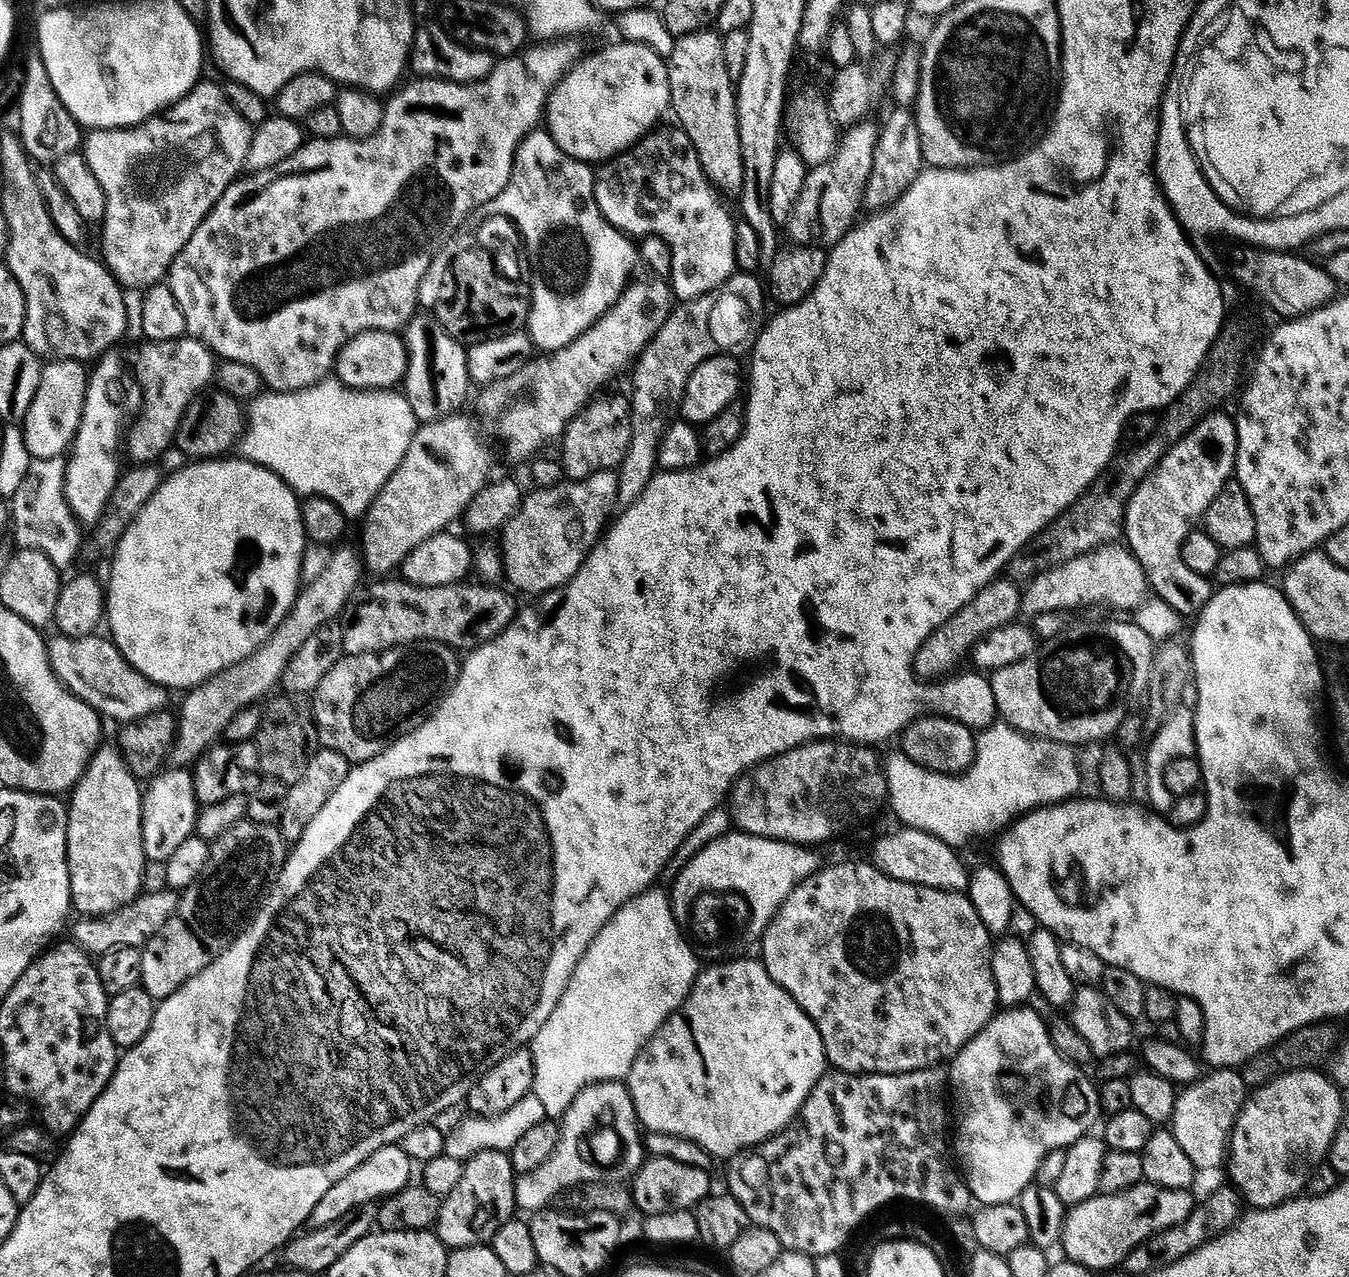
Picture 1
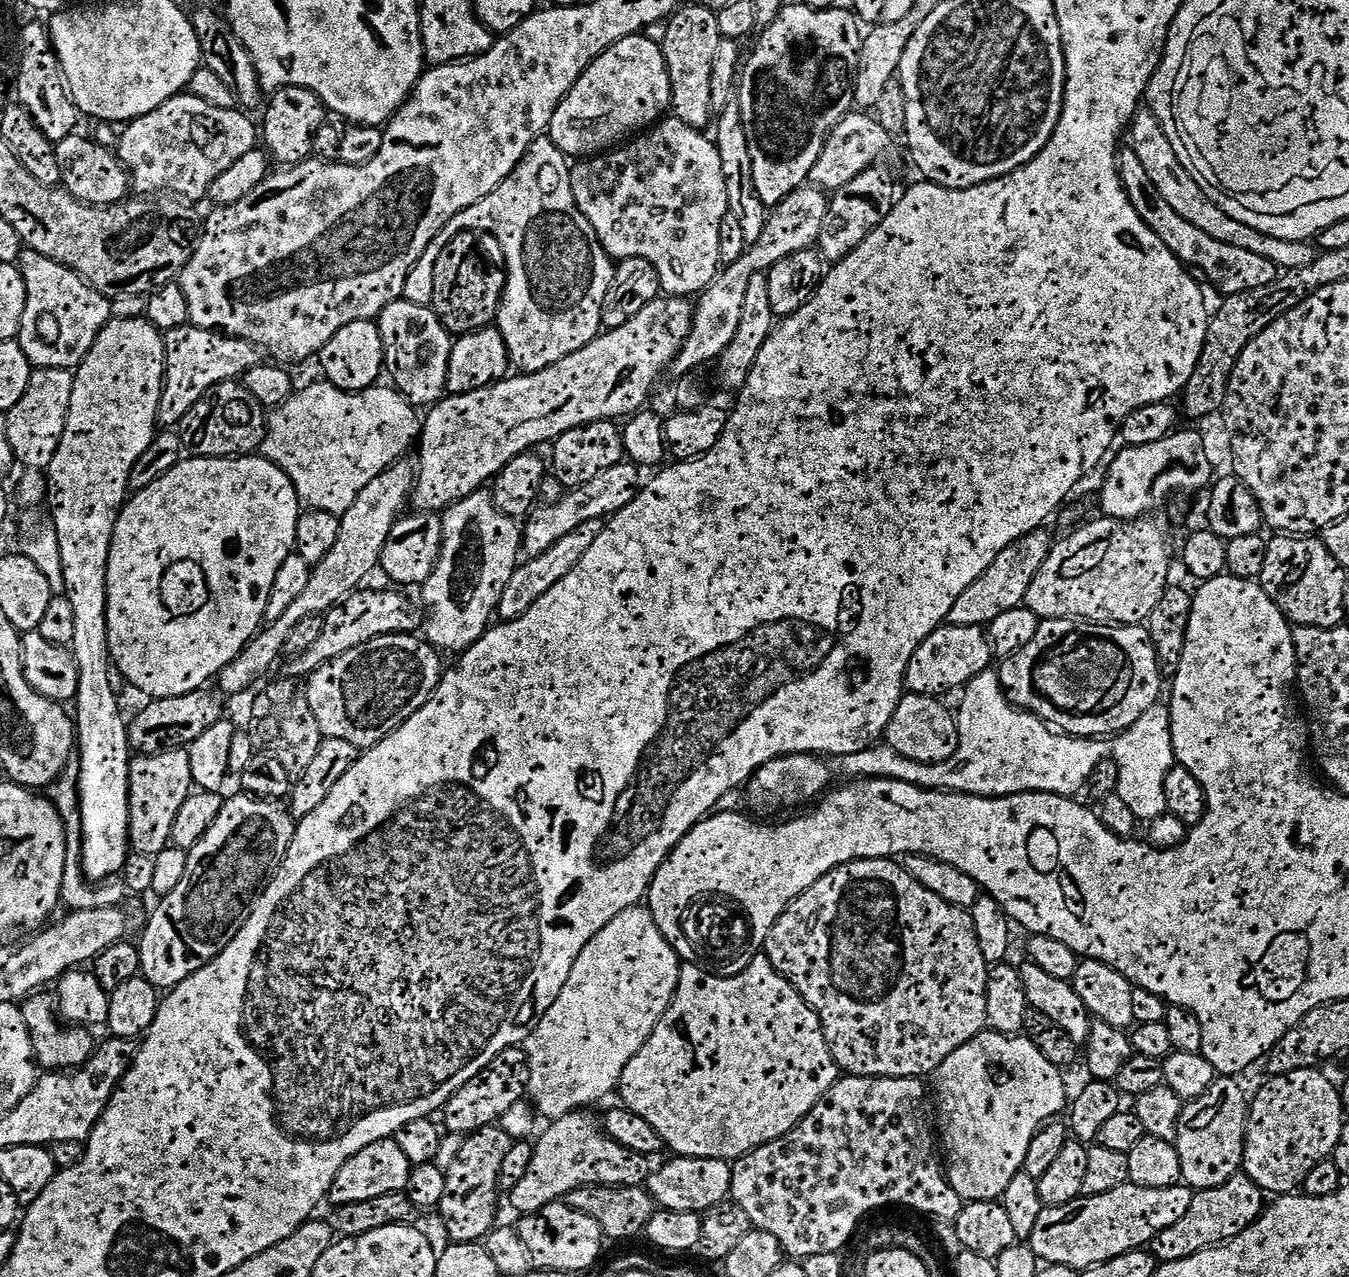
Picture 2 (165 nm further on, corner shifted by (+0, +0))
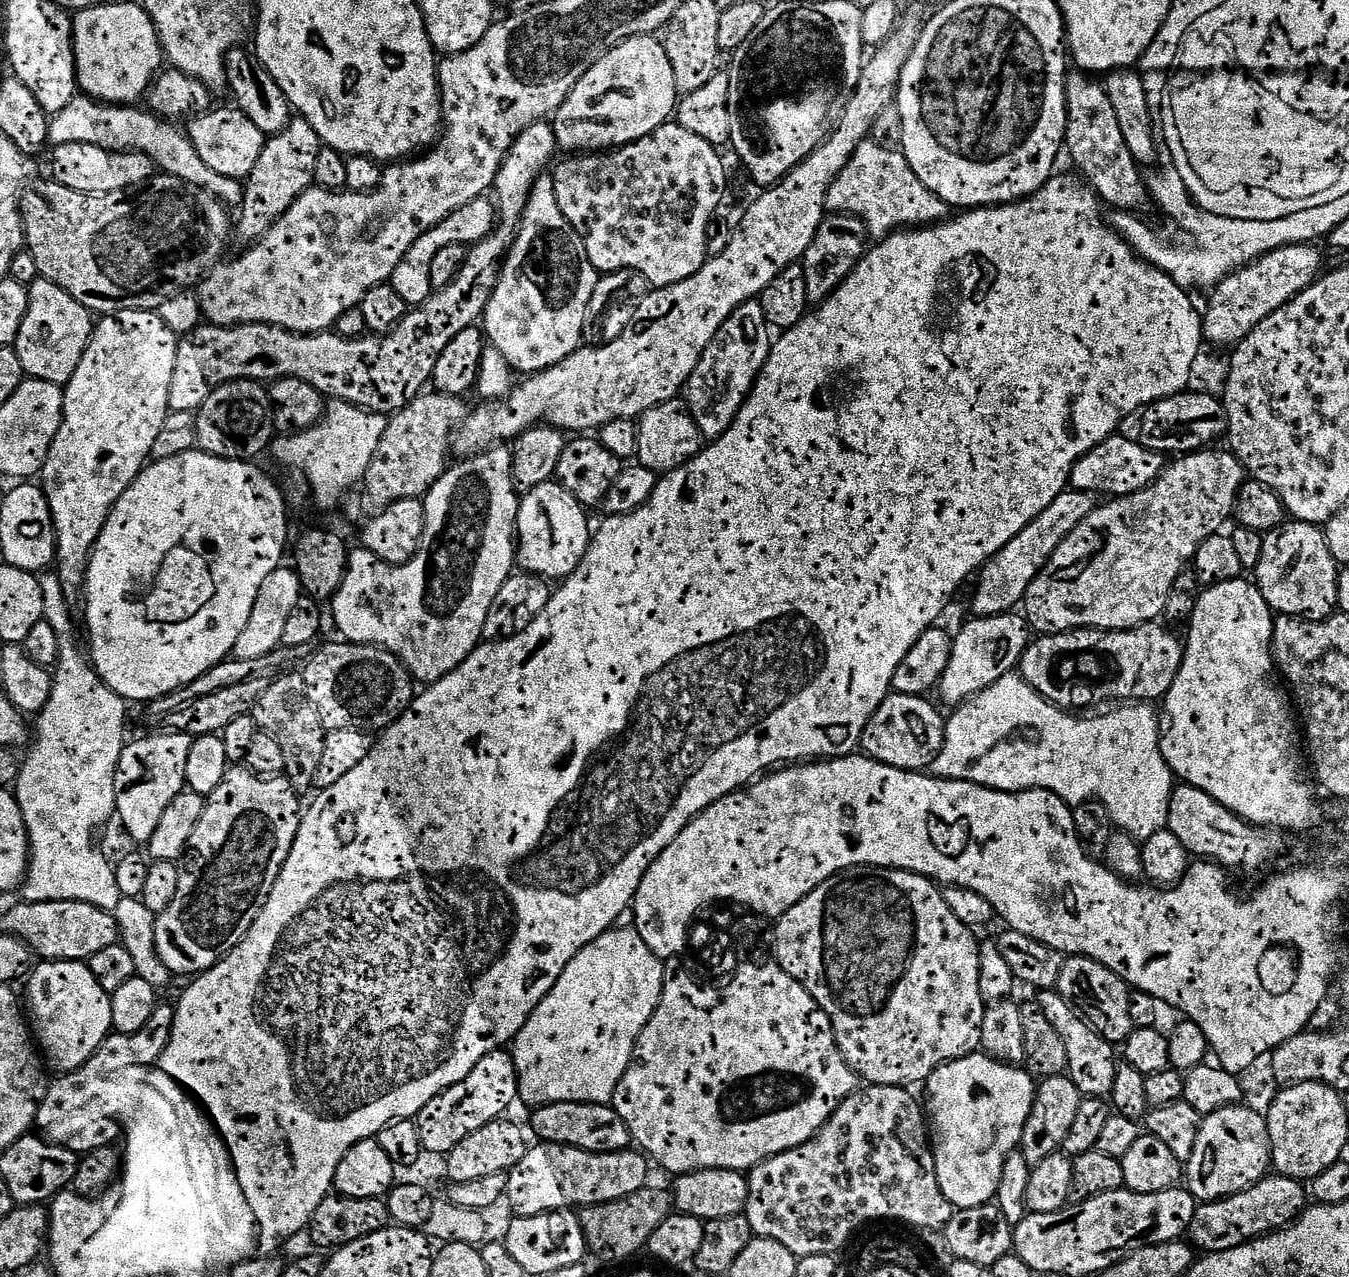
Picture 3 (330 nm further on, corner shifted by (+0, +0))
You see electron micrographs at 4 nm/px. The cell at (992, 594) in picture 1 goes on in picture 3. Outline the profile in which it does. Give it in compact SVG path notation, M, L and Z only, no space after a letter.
M1066 490L1026 530L1019 532L1001 552L993 556L984 565L975 581L976 593L972 596L973 617L1001 616L1004 612L1019 609L1024 602L1024 595L1030 590L1034 578L1050 562L1050 558L1062 546L1062 542L1098 507L1098 500L1093 493Z

